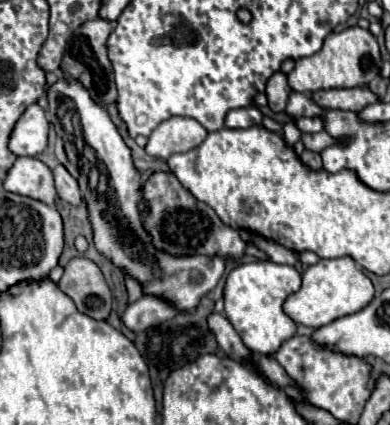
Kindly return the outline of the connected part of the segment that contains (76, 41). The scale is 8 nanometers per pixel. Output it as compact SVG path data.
M101 18L89 20L83 26L79 26L79 30L75 30L67 42L67 50L61 62L61 74L67 80L77 80L81 82L87 90L91 90L91 98L95 98L95 102L109 106L117 100L117 90L115 90L115 80L113 80L113 68L111 62L107 58L107 48L105 48L105 40L111 34L111 30L115 28L115 22L107 22Z

